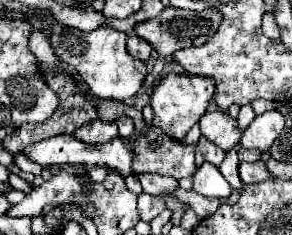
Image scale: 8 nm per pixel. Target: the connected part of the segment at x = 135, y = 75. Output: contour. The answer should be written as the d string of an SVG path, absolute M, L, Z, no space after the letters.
M51 21L49 31L51 31L49 41L51 41L51 47L55 47L55 55L79 73L79 77L89 85L95 97L125 101L141 89L147 77L147 67L143 61L127 53L125 33L115 31L111 27L99 27L91 33L83 33L83 31L73 31L69 27L63 27L57 21Z

